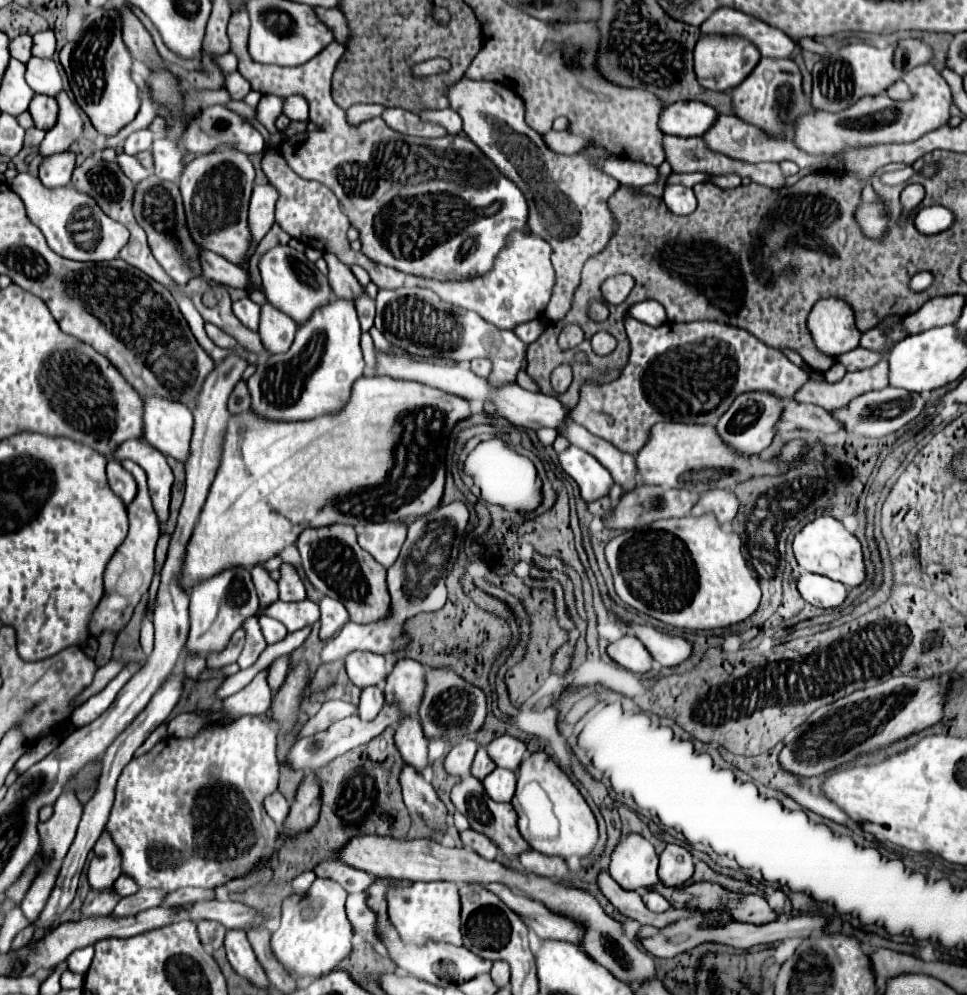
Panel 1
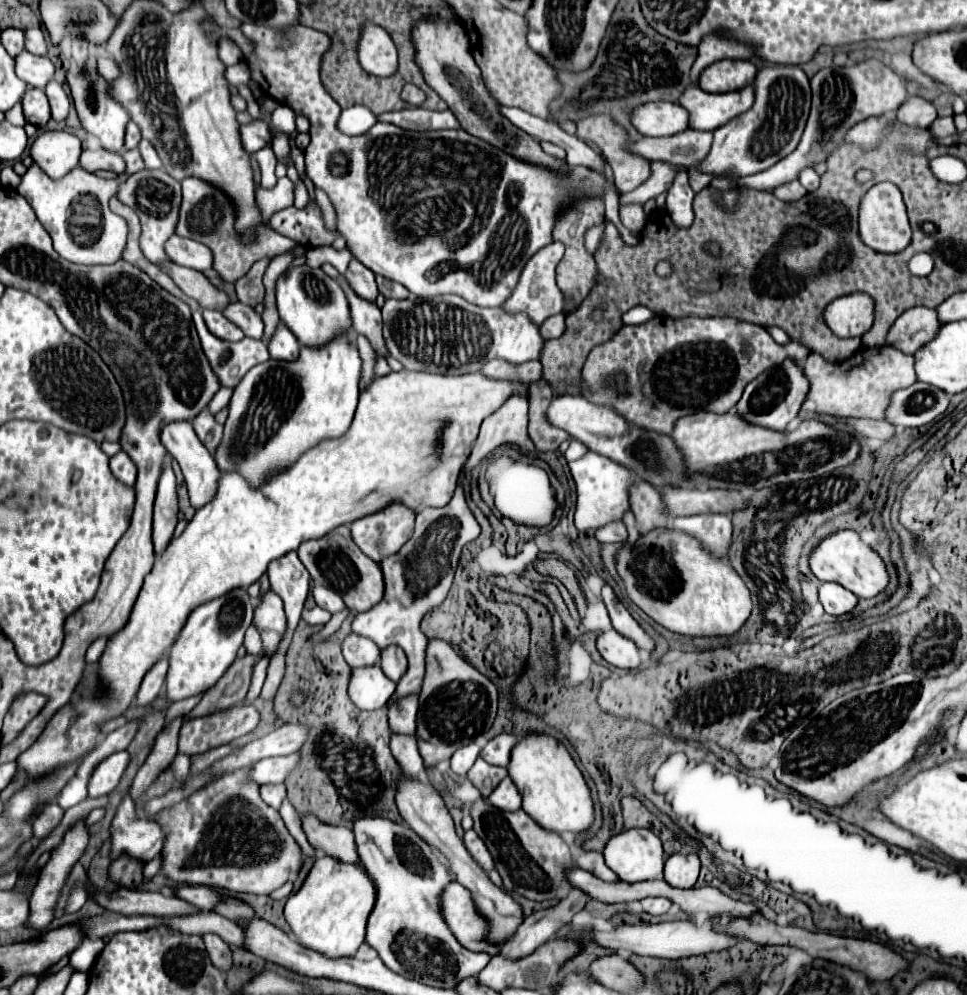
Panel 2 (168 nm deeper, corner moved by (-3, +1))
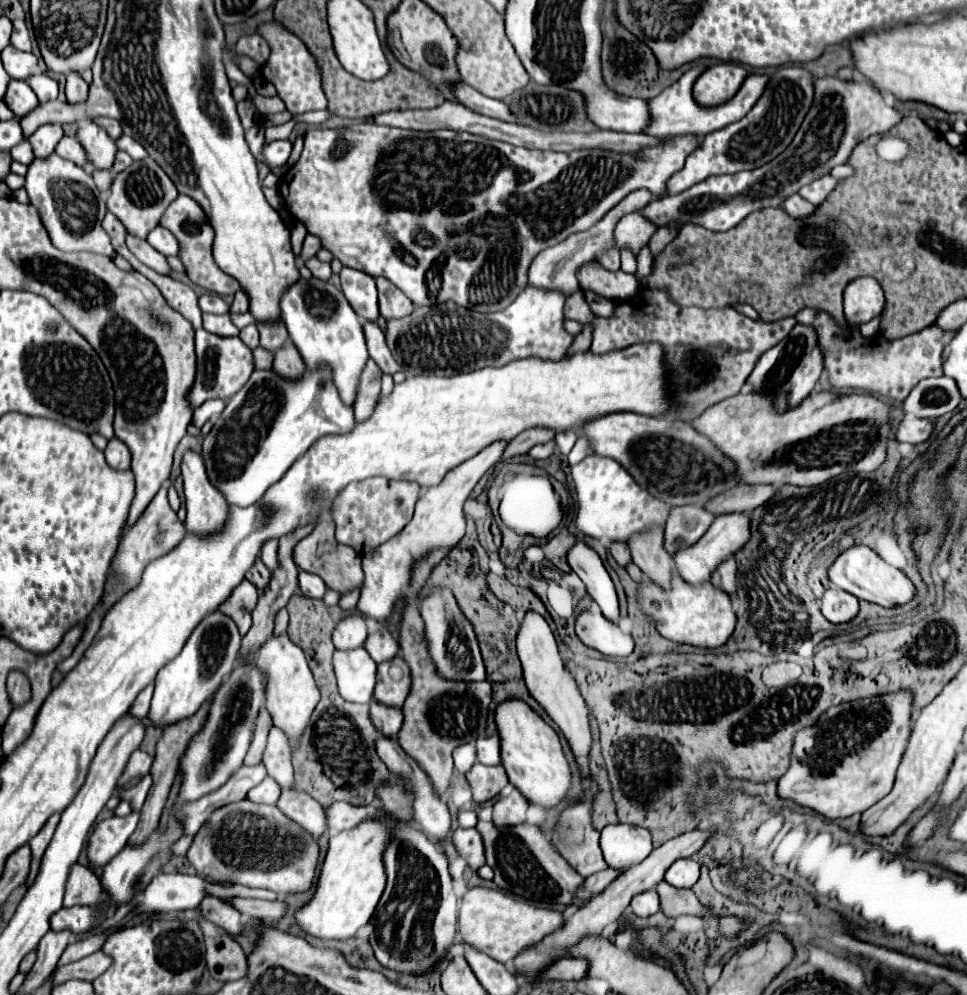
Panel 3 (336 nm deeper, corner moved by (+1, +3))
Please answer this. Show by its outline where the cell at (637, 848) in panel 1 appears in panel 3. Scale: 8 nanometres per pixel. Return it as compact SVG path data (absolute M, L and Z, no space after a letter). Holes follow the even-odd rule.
M615 823L601 831L601 849L609 867L627 869L651 853L651 835L643 827Z

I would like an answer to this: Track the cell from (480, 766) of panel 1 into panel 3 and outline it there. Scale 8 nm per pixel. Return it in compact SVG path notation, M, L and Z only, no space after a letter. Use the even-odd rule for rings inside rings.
M475 763L473 769L467 773L467 783L471 785L473 801L485 803L485 801L493 799L509 783L509 779L507 779L503 765L487 767L487 765Z

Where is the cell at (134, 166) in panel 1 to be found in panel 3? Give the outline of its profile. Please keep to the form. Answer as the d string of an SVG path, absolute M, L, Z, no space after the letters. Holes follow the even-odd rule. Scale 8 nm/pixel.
M63 135L63 139L57 143L55 153L61 155L63 159L73 161L73 163L79 165L79 167L89 167L89 161L87 161L85 149L81 147L81 143L79 143L75 137L67 137L67 135Z

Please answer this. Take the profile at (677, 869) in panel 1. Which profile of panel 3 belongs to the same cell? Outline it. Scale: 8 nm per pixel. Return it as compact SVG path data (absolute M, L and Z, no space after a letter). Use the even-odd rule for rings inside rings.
M677 859L665 873L665 881L673 887L693 887L699 879L699 863L693 859Z

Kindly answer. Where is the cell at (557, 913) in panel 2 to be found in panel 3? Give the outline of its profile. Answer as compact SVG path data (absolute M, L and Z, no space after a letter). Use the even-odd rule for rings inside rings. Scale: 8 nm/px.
M607 867L605 871L599 871L599 873L591 875L591 877L585 881L585 885L579 889L577 897L589 899L591 895L599 895L601 891L605 891L605 889L611 885L611 881L617 879L617 875L621 875L621 871L619 871L619 869L613 869L613 867Z

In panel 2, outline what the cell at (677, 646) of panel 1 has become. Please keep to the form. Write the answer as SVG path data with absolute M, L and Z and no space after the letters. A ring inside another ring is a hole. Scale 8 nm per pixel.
M603 585L603 601L605 601L605 605L607 605L607 611L609 611L609 617L611 617L613 627L615 627L621 635L633 639L633 641L637 643L637 647L653 653L653 651L655 651L655 641L645 633L645 629L643 629L643 627L631 617L631 613L621 605L621 601L615 597L615 593L613 593L613 589L611 589L609 585Z

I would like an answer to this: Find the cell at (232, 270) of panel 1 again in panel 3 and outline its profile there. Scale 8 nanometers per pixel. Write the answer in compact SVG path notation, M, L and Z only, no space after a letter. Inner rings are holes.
M165 227L151 229L147 241L149 241L151 247L155 247L155 249L157 249L159 253L163 253L165 257L169 257L169 255L177 257L177 255L179 255L179 243L177 243L177 239L175 239Z

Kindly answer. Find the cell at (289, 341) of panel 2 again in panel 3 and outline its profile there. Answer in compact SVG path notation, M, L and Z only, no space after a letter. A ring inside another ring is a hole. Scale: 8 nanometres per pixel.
M285 343L281 349L275 351L275 363L273 363L273 371L281 373L281 377L301 377L301 373L305 373L305 363L299 355L299 351L291 345Z

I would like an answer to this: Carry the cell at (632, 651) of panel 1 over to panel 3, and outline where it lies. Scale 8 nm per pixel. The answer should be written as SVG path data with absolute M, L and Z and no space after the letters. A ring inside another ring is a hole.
M581 611L575 621L575 633L587 647L607 657L627 657L633 651L633 637L599 611Z

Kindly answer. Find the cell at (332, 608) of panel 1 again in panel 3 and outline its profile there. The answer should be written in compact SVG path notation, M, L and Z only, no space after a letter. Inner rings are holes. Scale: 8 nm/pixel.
M305 571L299 573L299 589L305 597L313 597L313 599L321 599L327 591L321 577L317 577L313 573L305 573Z

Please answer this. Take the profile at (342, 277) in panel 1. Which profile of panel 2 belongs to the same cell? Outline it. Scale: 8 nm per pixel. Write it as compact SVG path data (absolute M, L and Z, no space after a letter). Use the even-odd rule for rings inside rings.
M339 275L337 281L347 295L355 333L363 333L371 341L375 351L385 355L385 341L383 341L383 335L381 335L381 311L379 311L379 307L373 301L359 299L359 295L349 287L349 283L343 275Z

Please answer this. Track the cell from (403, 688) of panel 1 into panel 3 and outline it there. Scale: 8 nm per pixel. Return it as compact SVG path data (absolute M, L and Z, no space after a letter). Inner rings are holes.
M381 627L381 629L375 631L375 633L369 633L363 647L365 647L367 653L373 657L375 663L389 661L389 659L393 659L393 657L399 653L399 643L397 643L397 639L393 639L393 635L391 635L385 627Z

